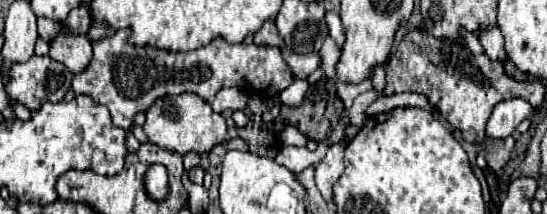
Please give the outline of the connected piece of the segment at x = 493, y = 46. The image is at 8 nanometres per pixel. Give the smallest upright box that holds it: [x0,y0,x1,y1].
[476,27,506,61]

